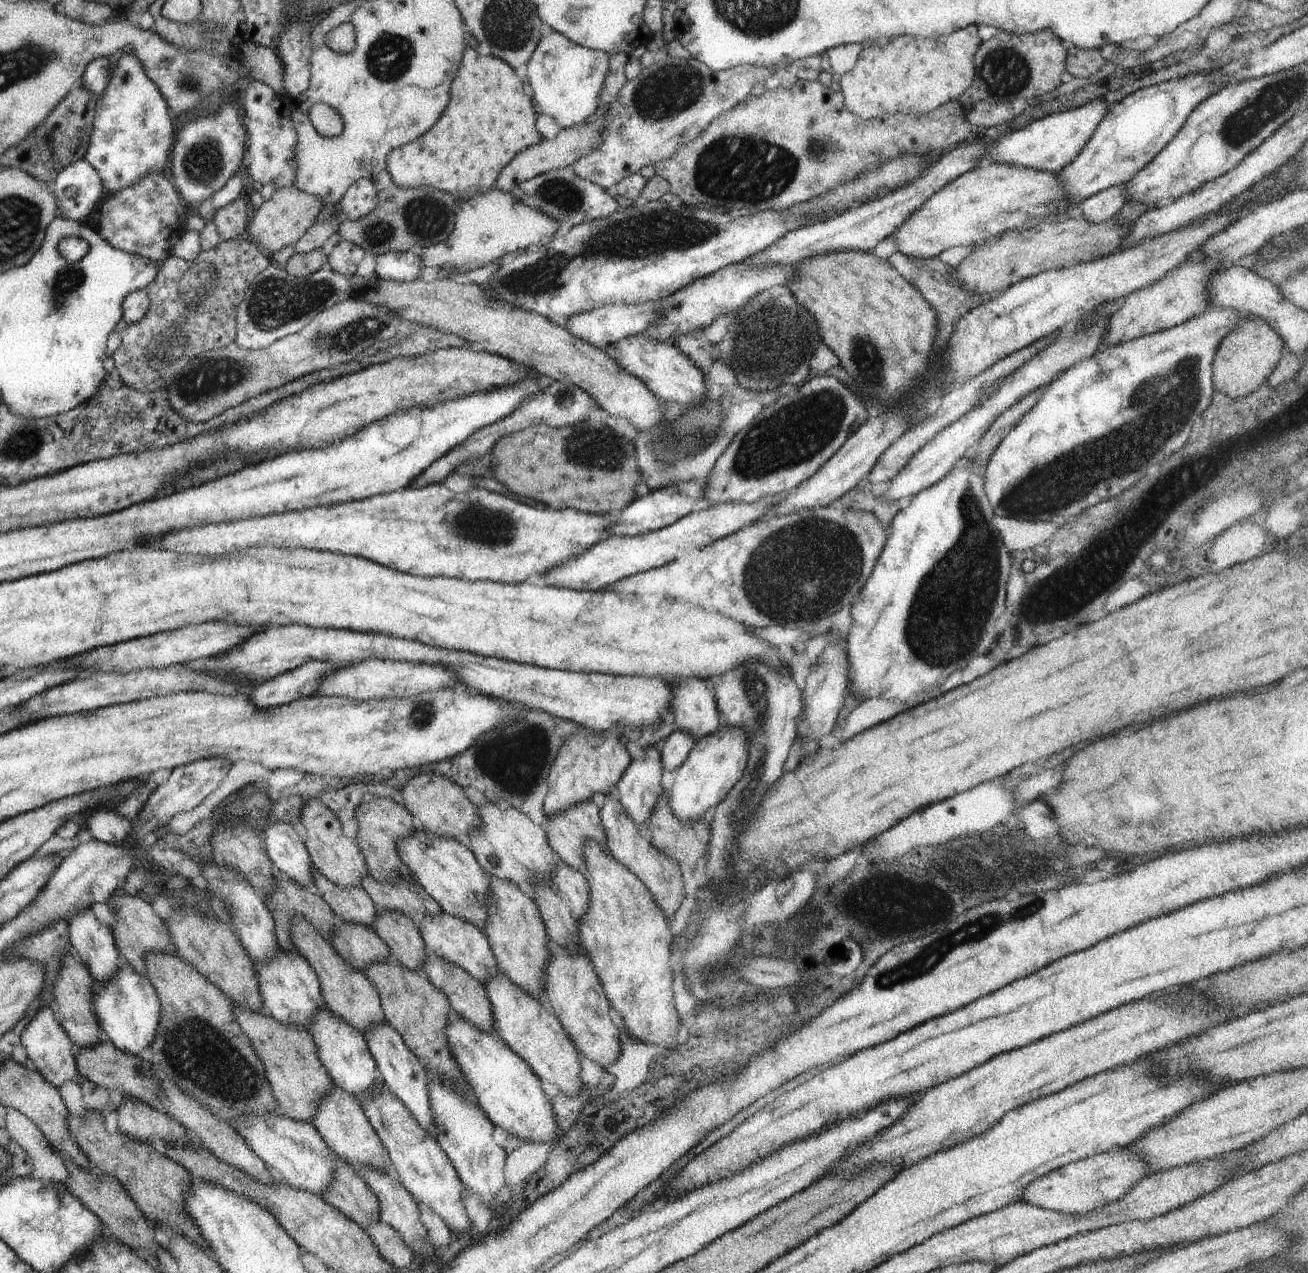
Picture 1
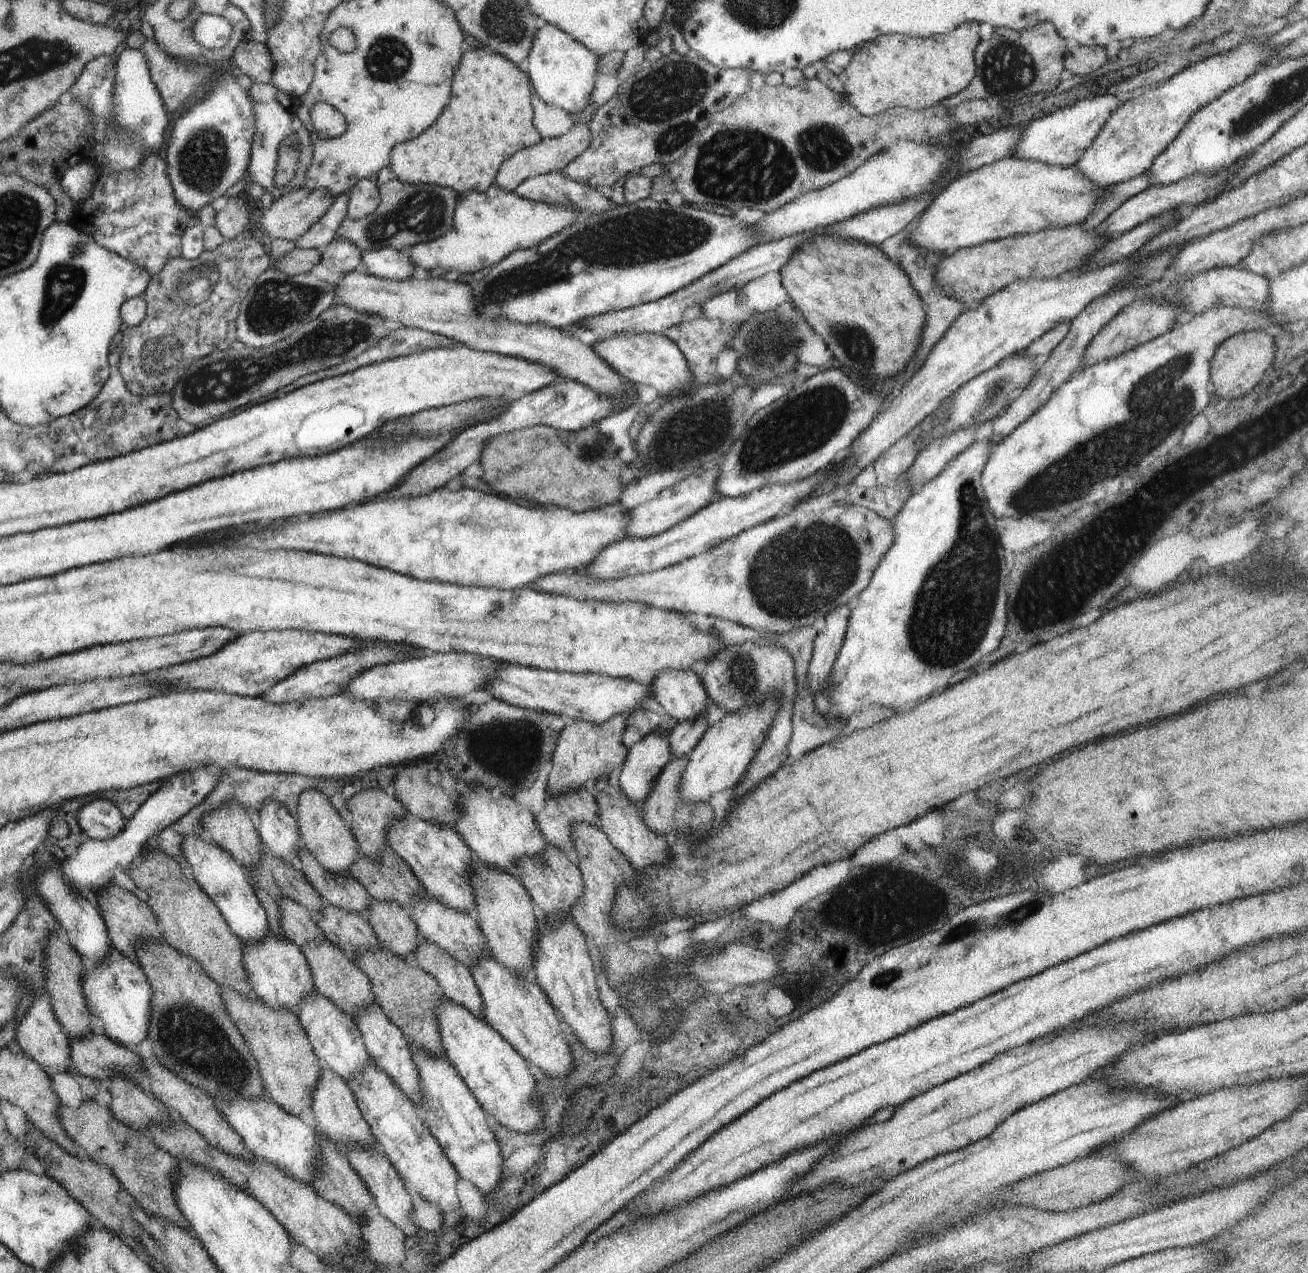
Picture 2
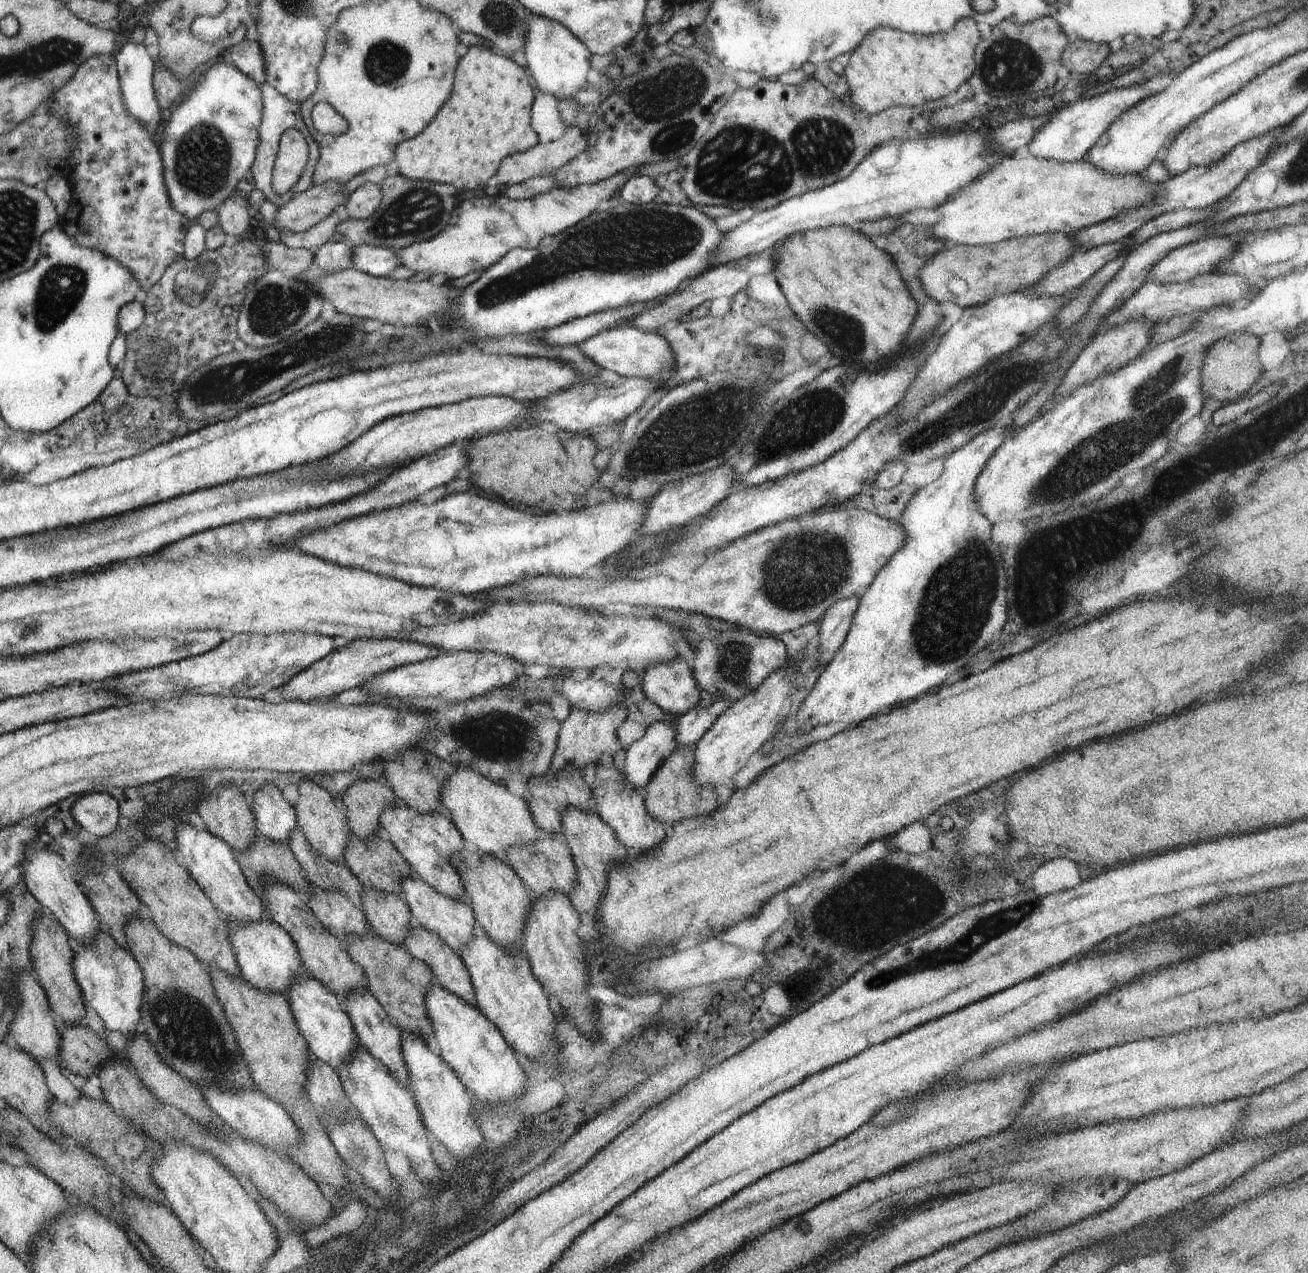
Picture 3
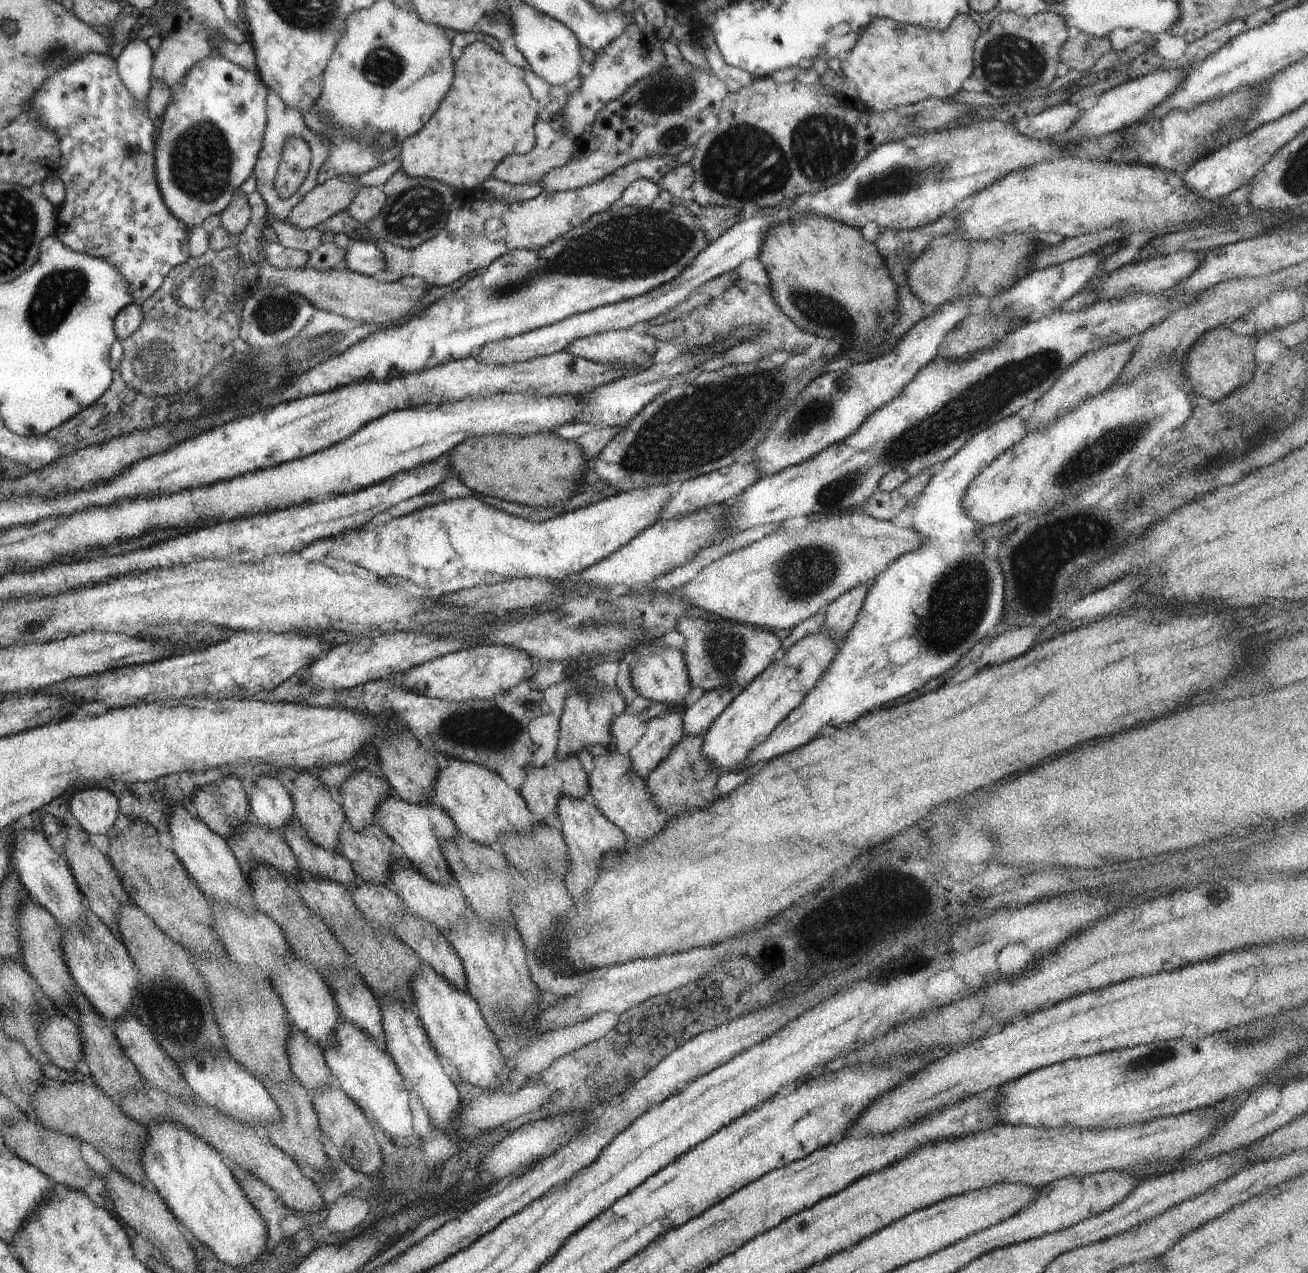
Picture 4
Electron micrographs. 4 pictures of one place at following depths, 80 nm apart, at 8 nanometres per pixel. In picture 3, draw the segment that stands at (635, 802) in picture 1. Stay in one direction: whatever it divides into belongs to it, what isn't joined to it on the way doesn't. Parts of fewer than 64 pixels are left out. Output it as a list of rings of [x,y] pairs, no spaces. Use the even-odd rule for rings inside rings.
[[[672,721],[653,722],[644,736],[627,748],[622,772],[634,789],[643,791],[659,766],[676,750],[676,731]]]

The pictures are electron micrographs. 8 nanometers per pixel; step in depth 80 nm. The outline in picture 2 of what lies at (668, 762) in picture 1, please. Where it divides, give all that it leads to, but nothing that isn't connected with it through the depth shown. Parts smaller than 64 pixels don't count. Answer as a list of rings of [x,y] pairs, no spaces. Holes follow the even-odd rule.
[[[704,716],[676,723],[667,736],[671,758],[688,756],[708,727],[708,720]]]

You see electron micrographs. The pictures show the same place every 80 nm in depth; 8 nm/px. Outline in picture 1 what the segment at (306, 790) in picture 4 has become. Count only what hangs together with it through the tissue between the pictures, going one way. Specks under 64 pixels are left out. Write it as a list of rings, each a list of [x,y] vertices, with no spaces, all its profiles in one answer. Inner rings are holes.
[[[310,800],[304,803],[304,807],[296,815],[306,828],[306,842],[303,844],[309,853],[313,868],[324,878],[328,878],[334,886],[340,886],[340,888],[361,886],[364,874],[368,874],[366,862],[357,844],[344,834],[332,810],[324,806],[320,800]]]

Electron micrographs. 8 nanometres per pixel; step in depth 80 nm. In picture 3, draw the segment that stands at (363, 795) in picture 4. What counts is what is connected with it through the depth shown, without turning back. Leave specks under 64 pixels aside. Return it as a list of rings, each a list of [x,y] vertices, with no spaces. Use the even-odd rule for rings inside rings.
[[[373,779],[352,783],[341,799],[352,834],[363,841],[381,830],[379,820],[384,809],[403,804],[392,789]]]

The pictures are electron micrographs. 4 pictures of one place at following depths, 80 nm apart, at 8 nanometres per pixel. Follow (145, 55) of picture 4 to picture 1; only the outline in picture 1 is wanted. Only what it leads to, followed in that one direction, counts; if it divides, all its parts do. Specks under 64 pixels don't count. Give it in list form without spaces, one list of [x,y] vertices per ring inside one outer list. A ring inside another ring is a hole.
[[[131,52],[125,53],[115,67],[112,67],[108,86],[104,88],[102,98],[95,102],[95,116],[88,150],[83,156],[101,176],[104,197],[118,190],[134,185],[140,178],[152,171],[166,172],[164,166],[170,162],[171,146],[176,138],[173,113],[162,97],[156,84],[148,78],[140,60]]]

